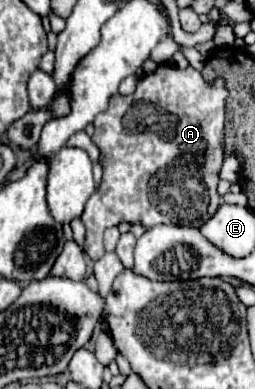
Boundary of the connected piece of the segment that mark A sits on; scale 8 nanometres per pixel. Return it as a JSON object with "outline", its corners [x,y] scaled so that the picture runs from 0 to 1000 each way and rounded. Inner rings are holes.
{"outline":[[[620,170],[604,185],[557,195],[518,247],[439,247],[431,278],[376,298],[369,308],[369,370],[400,391],[408,458],[392,488],[376,488],[337,519],[322,571],[337,581],[329,648],[384,668],[408,653],[400,602],[431,581],[471,571],[557,576],[596,586],[612,576],[706,576],[784,586],[824,566],[855,530],[863,504],[847,494],[855,442],[878,411],[878,257],[894,252],[894,226],[878,201],[839,211],[800,211],[792,190],[753,170],[706,180],[690,170]],[[541,267],[588,267],[604,298],[510,298]]]}

